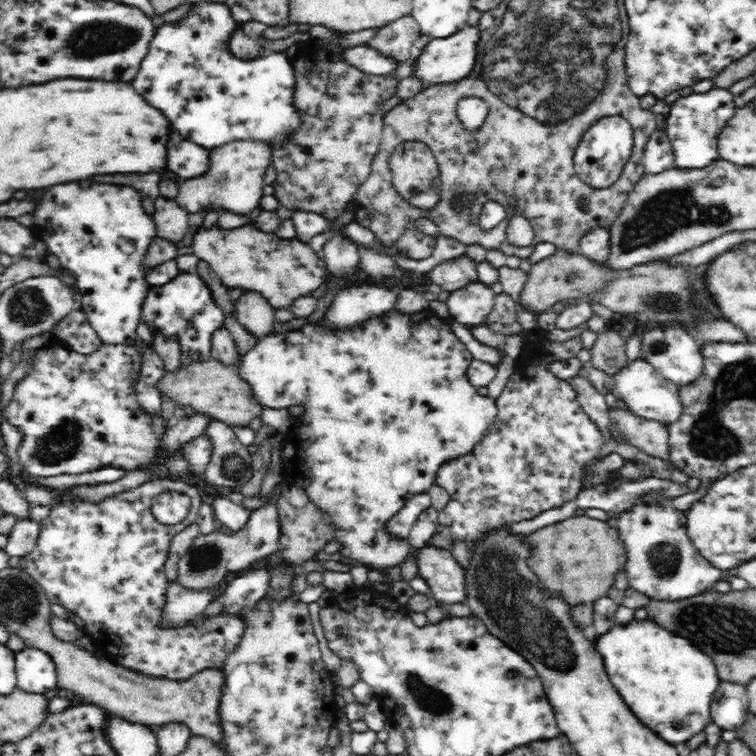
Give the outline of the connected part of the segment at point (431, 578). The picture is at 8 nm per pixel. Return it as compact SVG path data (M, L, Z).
M424 546L416 550L414 558L418 566L418 575L426 580L429 586L429 595L437 603L444 606L448 604L465 604L468 600L466 592L466 577L464 576L465 568L454 559L450 550L438 550Z

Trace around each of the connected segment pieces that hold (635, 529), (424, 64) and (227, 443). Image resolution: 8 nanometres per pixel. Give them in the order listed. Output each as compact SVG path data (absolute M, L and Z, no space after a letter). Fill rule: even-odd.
M659 494L640 496L628 510L614 514L622 540L628 551L626 576L634 590L645 594L653 601L675 601L712 591L724 578L725 571L712 566L702 558L692 546L685 528L685 513L672 505L672 499L664 499Z
M470 25L460 29L455 35L430 40L414 57L412 78L418 80L424 89L434 87L436 84L446 84L466 78L476 62L478 40L477 27Z
M212 419L204 435L212 445L212 456L204 470L205 479L215 485L238 489L253 473L247 448L240 443L232 426L222 420Z

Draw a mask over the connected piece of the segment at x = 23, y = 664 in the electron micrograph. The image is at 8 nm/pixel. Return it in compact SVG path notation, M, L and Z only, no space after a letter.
M25 646L14 658L18 688L36 694L56 688L56 666L48 654Z

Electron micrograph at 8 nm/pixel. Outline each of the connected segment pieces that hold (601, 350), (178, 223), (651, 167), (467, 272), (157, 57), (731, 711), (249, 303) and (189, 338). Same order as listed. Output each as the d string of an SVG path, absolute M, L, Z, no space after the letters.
M604 330L589 348L590 364L606 374L615 375L627 362L626 342L619 332Z
M162 195L155 199L153 219L160 237L180 242L188 232L188 211L175 201Z
M656 127L650 133L643 146L641 163L646 174L650 175L673 168L673 152L666 131Z
M467 255L447 260L432 267L428 273L431 282L442 290L454 292L480 281L479 265Z
M198 2L180 21L157 27L149 52L131 84L136 92L154 108L158 108L172 128L184 134L190 142L204 148L214 148L228 142L252 140L267 144L272 152L295 138L304 124L302 113L295 105L296 71L287 51L240 60L227 48L228 39L237 22L225 3Z
M720 682L709 710L711 722L717 724L723 731L740 727L750 713L746 687Z
M244 292L234 304L235 318L254 338L263 339L274 334L276 310L257 292Z
M197 272L178 273L162 286L152 286L143 304L142 322L152 328L154 334L166 336L180 344L180 352L185 361L204 362L211 358L212 336L226 326L226 313L212 296L207 281Z

